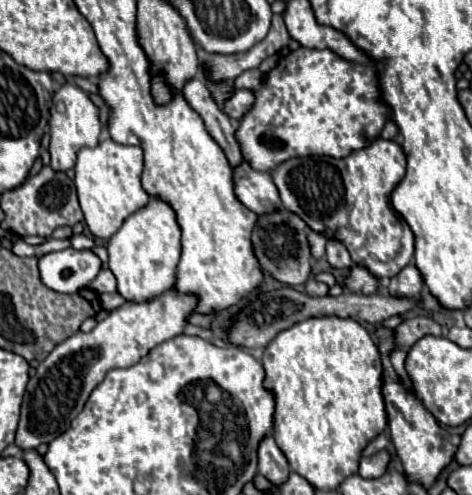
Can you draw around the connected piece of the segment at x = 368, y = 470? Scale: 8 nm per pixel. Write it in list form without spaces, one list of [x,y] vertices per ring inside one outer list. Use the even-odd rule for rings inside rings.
[[[380,450],[380,452],[376,452],[376,454],[368,456],[368,458],[362,458],[358,474],[362,478],[378,478],[386,470],[388,460],[390,460],[390,452],[388,450]]]

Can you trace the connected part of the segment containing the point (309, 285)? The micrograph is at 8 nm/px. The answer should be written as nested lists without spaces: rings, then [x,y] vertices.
[[[310,278],[310,280],[306,282],[306,292],[308,292],[310,296],[326,296],[326,294],[328,294],[328,286],[326,286],[324,282],[318,282],[318,280]]]

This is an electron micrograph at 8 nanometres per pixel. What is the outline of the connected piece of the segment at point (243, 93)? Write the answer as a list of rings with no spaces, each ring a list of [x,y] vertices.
[[[234,90],[234,96],[224,104],[224,112],[232,118],[232,120],[242,120],[246,112],[252,110],[256,102],[256,96],[252,90]]]

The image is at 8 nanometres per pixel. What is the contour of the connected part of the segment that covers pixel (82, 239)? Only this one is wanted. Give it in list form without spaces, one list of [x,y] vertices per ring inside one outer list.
[[[78,234],[78,236],[72,236],[70,239],[71,246],[76,250],[90,250],[96,246],[94,240],[91,237],[84,236],[84,234]]]

